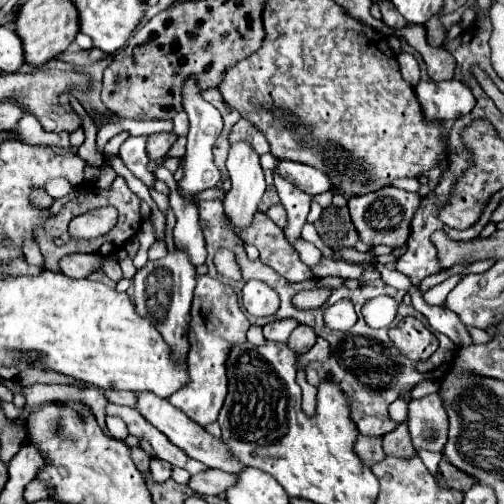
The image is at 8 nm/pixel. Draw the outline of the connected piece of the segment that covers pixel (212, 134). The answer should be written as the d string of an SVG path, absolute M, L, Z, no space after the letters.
M187 78L185 80L185 86L183 86L183 108L189 114L191 128L189 128L189 134L187 134L187 152L185 152L183 160L181 160L181 164L183 164L183 178L179 180L177 188L179 188L179 196L185 202L193 202L199 192L217 186L217 182L221 180L221 174L219 174L217 166L213 164L211 148L213 148L221 128L223 128L223 120L221 120L221 114L217 112L217 108L213 108L209 102L203 100L201 90L197 88L195 78Z

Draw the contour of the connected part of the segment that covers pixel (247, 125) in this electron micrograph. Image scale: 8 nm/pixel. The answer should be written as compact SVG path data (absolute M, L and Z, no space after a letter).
M243 118L233 126L229 140L231 142L233 140L247 140L257 150L257 154L267 154L269 152L269 142L263 136L263 132L259 132L251 122L247 122Z

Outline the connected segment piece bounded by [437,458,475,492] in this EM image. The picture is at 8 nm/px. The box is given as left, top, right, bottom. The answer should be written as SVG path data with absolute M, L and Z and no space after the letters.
M443 458L439 462L439 478L437 478L437 482L443 484L443 486L457 488L457 490L465 492L465 490L469 490L475 484L475 478L469 476L469 474L465 474L465 472L461 472L459 468L447 464L447 460Z

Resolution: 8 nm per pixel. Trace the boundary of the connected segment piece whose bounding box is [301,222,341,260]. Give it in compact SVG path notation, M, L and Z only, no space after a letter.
M306 222L302 228L301 237L315 245L326 258L333 260L341 260L337 255L333 254L330 248L321 240L318 232L313 224Z

